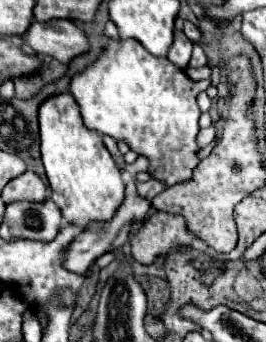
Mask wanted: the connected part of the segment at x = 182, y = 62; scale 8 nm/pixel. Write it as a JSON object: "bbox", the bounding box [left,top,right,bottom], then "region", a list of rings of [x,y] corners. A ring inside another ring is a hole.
{"bbox":[167,31,193,69],"region":[[[175,31],[177,39],[173,41],[169,53],[167,53],[167,59],[177,65],[179,69],[187,69],[189,65],[189,59],[191,59],[193,45],[187,41],[187,37],[181,33],[181,31]]]}

